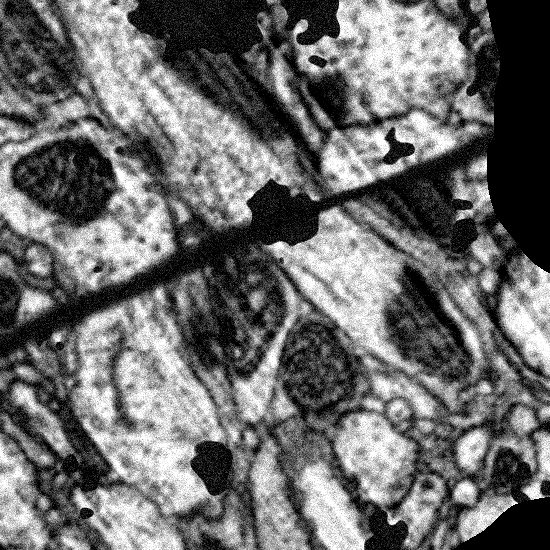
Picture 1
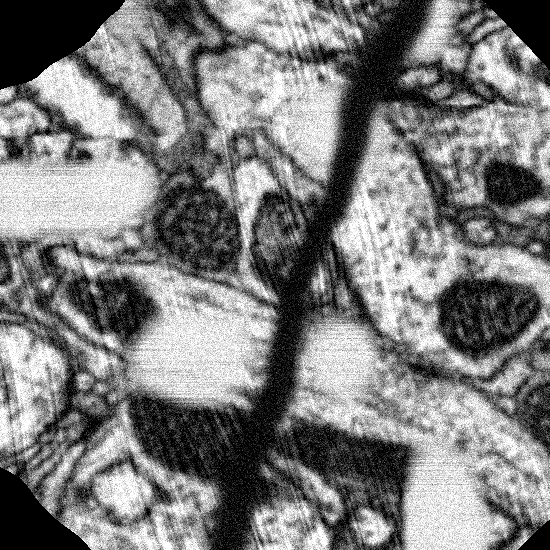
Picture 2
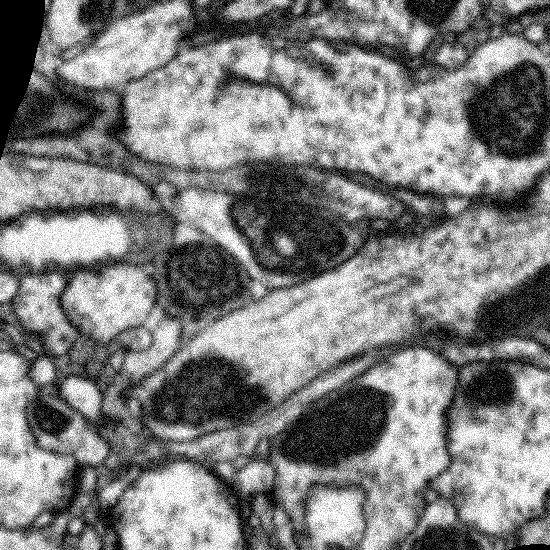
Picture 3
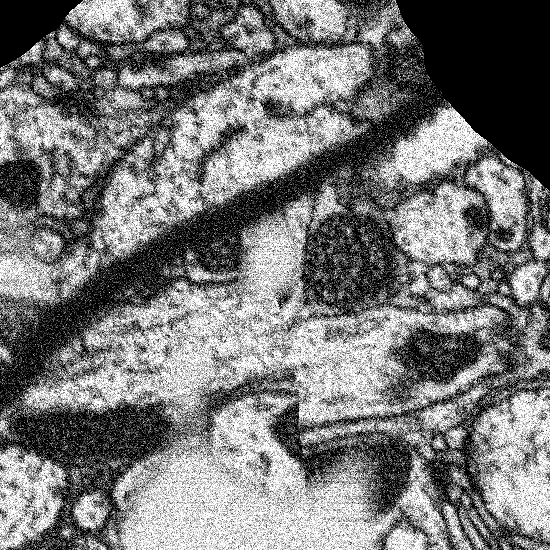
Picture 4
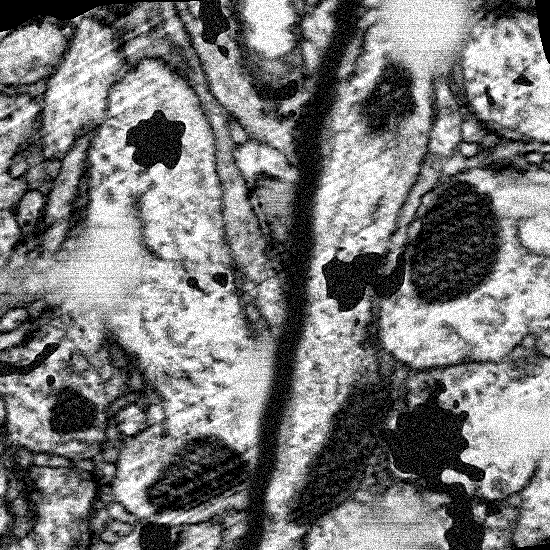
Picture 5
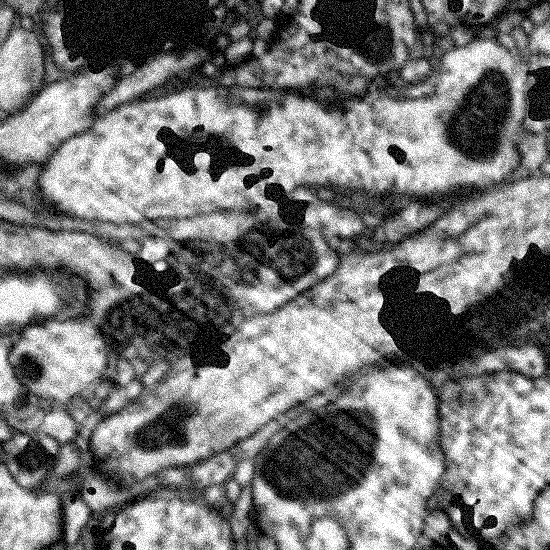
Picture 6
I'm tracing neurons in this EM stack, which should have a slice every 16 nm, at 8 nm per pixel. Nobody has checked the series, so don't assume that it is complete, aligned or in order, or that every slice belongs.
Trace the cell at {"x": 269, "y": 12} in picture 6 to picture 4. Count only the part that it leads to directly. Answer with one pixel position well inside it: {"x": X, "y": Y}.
{"x": 59, "y": 77}

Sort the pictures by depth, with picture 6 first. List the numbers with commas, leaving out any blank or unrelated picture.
6, 5, 4, 2, 1, 3

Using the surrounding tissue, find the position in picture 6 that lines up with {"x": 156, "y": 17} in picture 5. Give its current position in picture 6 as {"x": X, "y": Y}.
{"x": 2, "y": 199}

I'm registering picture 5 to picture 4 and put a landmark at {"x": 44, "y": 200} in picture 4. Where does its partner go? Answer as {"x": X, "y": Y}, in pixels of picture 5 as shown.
{"x": 97, "y": 398}

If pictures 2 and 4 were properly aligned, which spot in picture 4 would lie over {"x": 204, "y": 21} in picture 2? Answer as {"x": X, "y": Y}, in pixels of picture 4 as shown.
{"x": 365, "y": 93}

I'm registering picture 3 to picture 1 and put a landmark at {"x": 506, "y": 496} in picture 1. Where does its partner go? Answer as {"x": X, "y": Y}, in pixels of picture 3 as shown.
{"x": 22, "y": 409}

